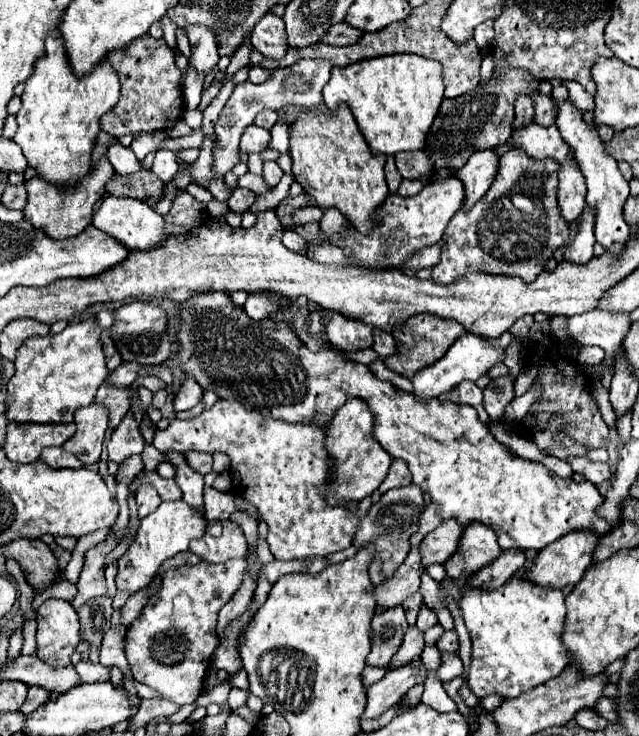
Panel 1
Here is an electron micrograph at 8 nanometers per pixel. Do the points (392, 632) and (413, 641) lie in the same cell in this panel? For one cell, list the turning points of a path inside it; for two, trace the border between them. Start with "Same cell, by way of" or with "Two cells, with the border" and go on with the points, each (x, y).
Two cells, with the border (388, 668), (388, 664), (391, 662), (391, 659), (395, 656), (395, 653), (399, 650), (400, 644), (403, 642), (403, 637), (407, 634), (408, 628)

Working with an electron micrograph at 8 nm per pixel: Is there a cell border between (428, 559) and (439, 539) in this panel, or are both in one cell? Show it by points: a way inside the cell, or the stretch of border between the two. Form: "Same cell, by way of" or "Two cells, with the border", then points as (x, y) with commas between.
Same cell, by way of (430, 547)

